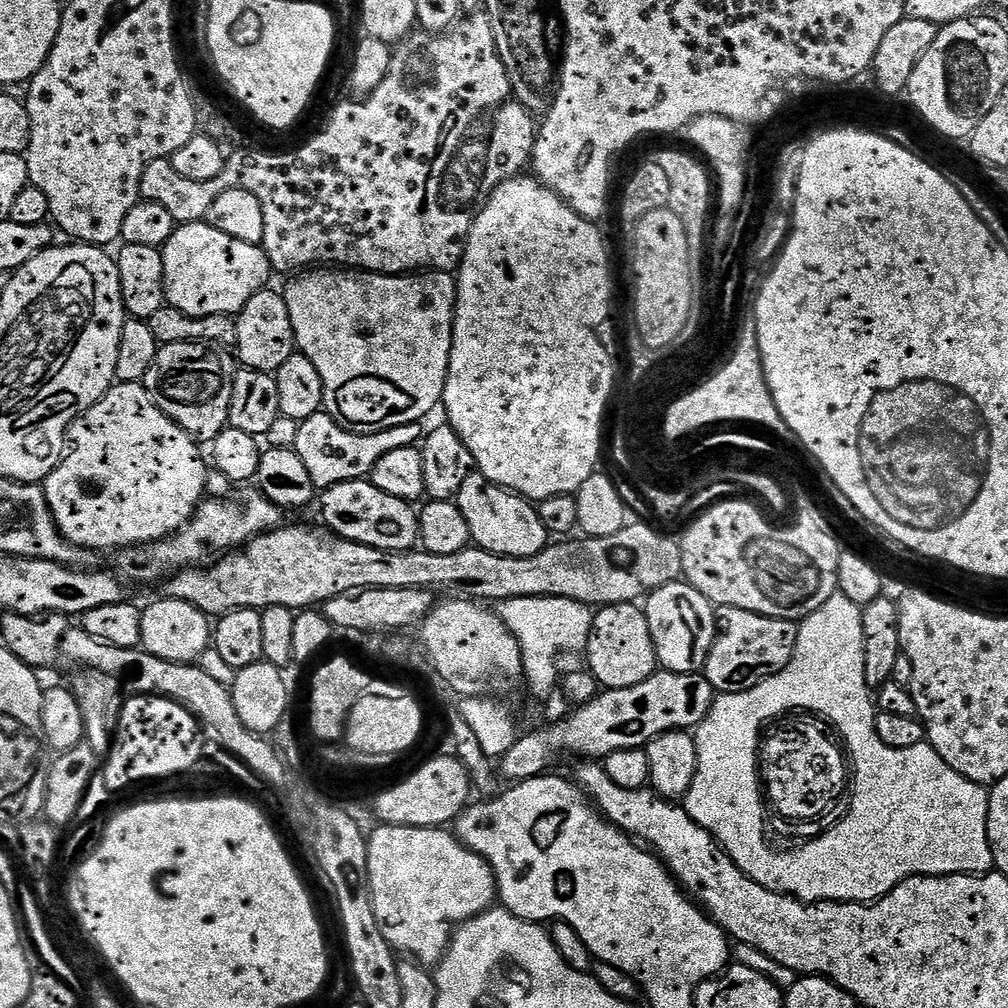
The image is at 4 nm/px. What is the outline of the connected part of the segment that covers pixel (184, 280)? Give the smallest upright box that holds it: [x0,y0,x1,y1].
[162,222,272,317]

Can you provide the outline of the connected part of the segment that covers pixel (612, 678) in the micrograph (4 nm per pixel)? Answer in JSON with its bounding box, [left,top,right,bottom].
[586,603,658,689]

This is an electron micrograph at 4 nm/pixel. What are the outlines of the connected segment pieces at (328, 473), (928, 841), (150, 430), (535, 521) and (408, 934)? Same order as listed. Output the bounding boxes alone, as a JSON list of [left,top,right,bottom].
[[294,410,422,490],[682,595,994,904],[42,383,210,554],[454,470,550,558],[368,824,498,966]]

